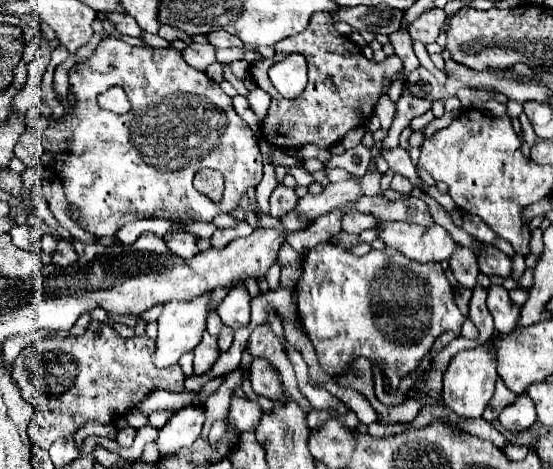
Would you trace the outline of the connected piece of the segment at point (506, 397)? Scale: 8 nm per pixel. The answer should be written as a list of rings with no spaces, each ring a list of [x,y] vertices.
[[[498,380],[496,382],[496,392],[494,392],[494,396],[492,396],[492,400],[490,400],[490,404],[488,404],[488,408],[486,408],[486,412],[484,412],[484,420],[488,420],[488,422],[496,422],[498,420],[498,414],[502,412],[502,408],[506,408],[508,404],[512,404],[516,400],[516,394],[514,392],[510,392],[504,384],[502,384],[502,380]]]

